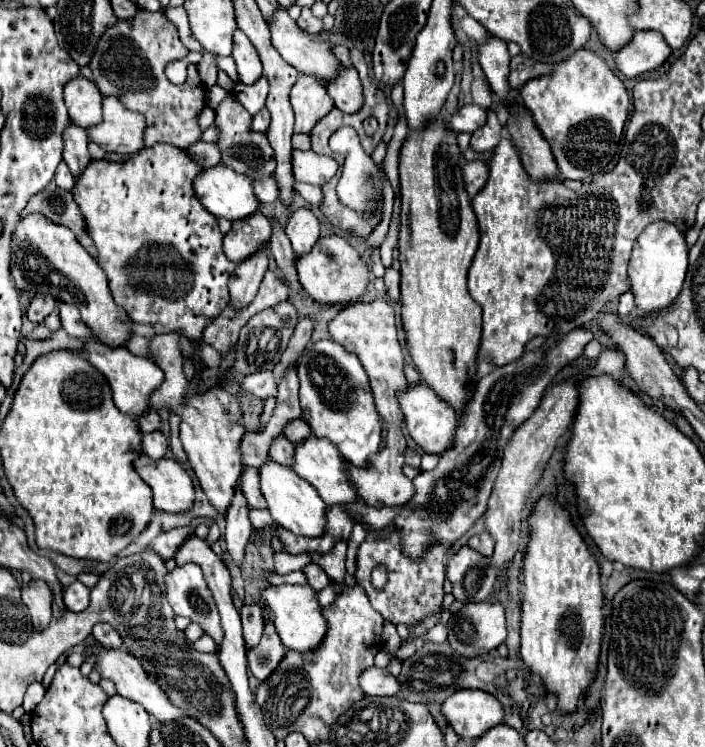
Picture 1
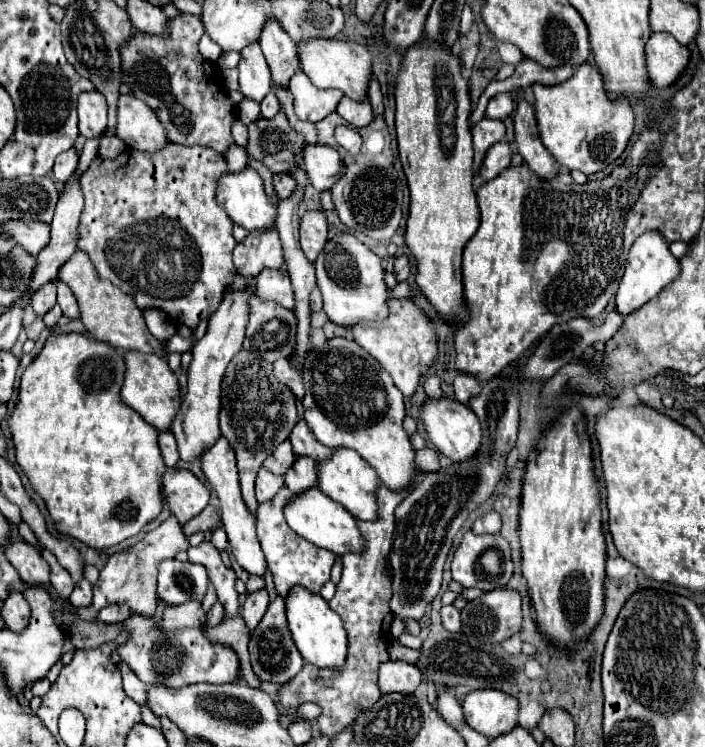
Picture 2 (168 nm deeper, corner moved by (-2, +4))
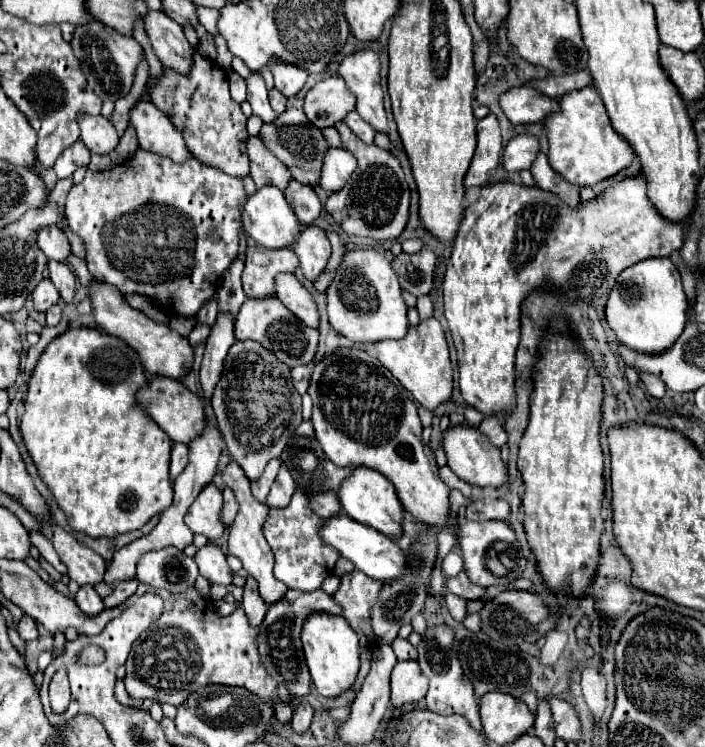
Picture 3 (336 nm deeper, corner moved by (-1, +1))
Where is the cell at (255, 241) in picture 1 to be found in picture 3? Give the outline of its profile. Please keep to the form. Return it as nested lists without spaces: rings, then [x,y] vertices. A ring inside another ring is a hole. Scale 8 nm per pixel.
[[[261,246],[247,248],[243,270],[243,292],[247,298],[265,298],[275,294],[275,276],[281,272],[293,274],[299,260],[291,248],[267,250]]]

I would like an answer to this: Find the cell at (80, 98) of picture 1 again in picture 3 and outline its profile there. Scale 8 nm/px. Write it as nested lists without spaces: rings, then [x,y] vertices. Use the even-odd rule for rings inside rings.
[[[85,114],[83,120],[79,120],[79,126],[81,126],[81,140],[91,152],[103,156],[117,148],[119,136],[107,118]]]

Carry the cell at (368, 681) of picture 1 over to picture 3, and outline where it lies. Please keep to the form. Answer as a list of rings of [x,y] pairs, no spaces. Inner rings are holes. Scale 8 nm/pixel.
[[[401,660],[391,674],[391,704],[403,706],[407,702],[421,702],[427,694],[427,676],[419,670],[415,660]]]

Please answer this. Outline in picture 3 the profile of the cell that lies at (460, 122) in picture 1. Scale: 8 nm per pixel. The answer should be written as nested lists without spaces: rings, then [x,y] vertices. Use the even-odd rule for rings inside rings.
[[[531,86],[511,88],[501,96],[501,108],[513,124],[537,124],[545,122],[547,116],[559,112],[559,102],[539,94]]]

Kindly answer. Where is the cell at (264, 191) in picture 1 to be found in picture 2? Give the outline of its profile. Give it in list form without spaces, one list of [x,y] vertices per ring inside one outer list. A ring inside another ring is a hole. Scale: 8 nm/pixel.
[[[276,173],[274,175],[274,191],[276,191],[278,199],[290,197],[294,189],[296,189],[296,181],[288,173]]]

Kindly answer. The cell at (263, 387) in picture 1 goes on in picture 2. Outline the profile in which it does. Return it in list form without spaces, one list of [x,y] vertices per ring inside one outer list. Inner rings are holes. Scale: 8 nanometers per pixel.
[[[276,359],[274,361],[274,371],[272,375],[276,375],[276,381],[288,385],[292,389],[292,393],[298,393],[300,399],[304,395],[304,387],[302,387],[302,377],[296,369],[290,367],[290,363],[286,359]]]

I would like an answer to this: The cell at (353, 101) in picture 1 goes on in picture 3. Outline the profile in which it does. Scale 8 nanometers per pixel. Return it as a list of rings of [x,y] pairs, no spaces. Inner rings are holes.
[[[351,112],[347,118],[345,118],[345,124],[351,128],[351,132],[361,138],[365,144],[371,144],[373,138],[375,138],[375,130],[357,114],[357,112]]]

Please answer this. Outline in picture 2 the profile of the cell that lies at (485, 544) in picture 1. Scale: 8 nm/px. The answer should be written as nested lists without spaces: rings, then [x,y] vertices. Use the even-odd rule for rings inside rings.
[[[490,511],[484,517],[476,519],[472,527],[472,533],[476,535],[498,535],[498,531],[500,531],[500,515],[496,511]]]

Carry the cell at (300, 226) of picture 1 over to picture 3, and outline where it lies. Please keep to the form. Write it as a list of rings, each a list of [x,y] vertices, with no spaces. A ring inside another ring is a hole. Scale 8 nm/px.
[[[307,226],[297,242],[293,252],[297,254],[299,262],[301,262],[301,272],[307,280],[315,282],[317,276],[325,270],[327,260],[331,256],[331,244],[327,240],[325,230],[321,230],[319,226]]]

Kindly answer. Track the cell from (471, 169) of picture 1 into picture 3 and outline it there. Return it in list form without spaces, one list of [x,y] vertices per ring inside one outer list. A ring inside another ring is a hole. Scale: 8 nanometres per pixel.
[[[521,134],[515,136],[503,150],[503,166],[507,172],[521,172],[529,170],[531,164],[535,162],[541,146],[537,136],[533,134]]]

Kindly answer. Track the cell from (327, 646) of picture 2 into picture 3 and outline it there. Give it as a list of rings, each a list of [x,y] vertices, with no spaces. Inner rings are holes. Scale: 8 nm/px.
[[[311,614],[301,632],[305,660],[317,692],[325,698],[337,698],[353,688],[359,674],[359,636],[341,616]]]

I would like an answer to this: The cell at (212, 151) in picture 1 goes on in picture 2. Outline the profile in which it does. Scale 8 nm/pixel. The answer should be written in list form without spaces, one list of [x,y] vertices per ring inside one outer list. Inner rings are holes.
[[[236,143],[232,147],[228,147],[228,151],[224,153],[224,159],[228,163],[228,171],[242,171],[246,167],[246,151],[242,147],[236,147]]]

